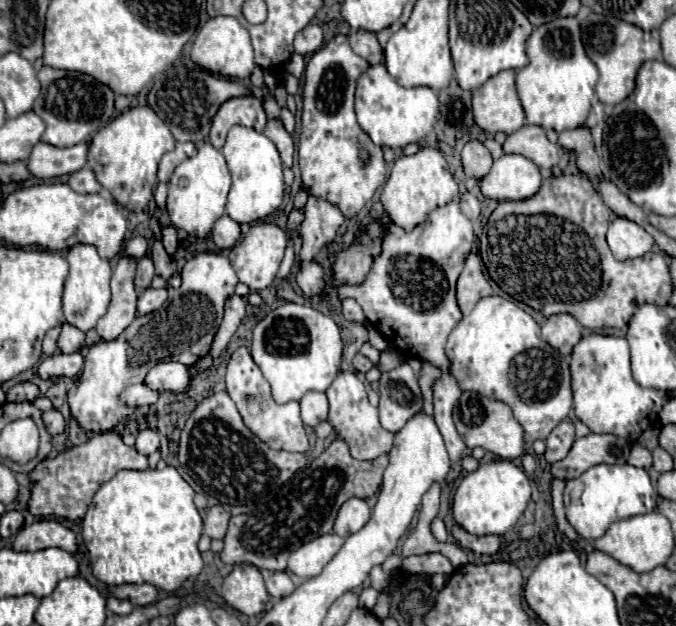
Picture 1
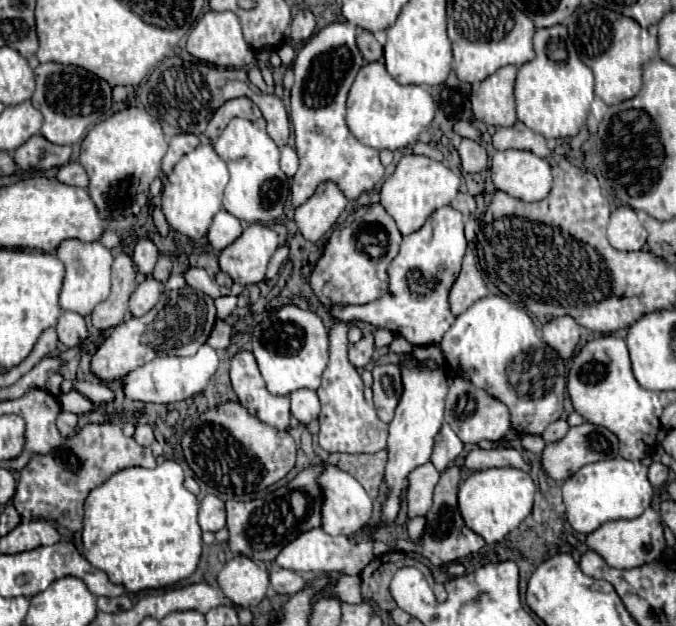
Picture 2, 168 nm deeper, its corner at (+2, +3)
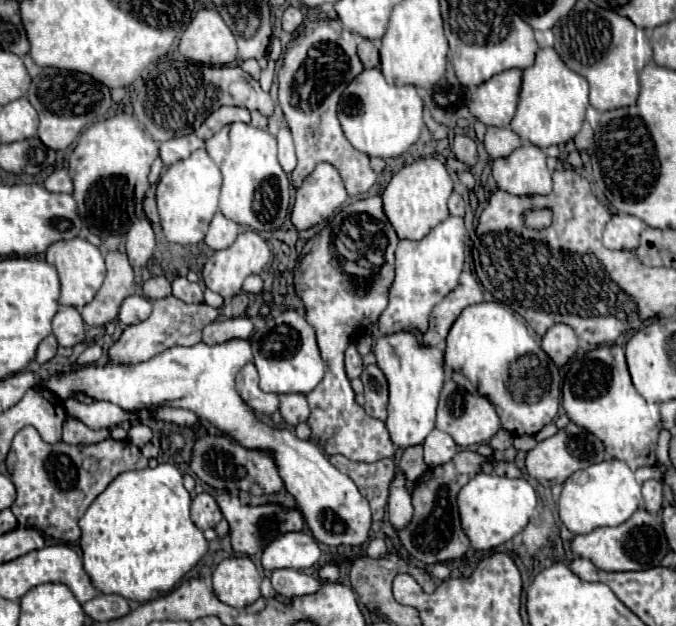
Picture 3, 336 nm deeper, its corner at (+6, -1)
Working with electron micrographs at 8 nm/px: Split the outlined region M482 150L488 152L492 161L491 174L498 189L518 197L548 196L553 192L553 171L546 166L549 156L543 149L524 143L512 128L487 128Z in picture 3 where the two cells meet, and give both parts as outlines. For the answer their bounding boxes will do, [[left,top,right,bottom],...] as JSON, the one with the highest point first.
[[481,128,525,159],[491,143,553,197]]

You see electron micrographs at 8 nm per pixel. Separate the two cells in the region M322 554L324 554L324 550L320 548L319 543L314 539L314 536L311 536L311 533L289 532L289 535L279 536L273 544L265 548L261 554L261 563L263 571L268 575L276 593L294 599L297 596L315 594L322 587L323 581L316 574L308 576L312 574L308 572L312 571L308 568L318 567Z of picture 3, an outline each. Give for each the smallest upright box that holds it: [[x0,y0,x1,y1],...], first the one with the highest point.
[[261,532,324,574],[267,569,323,599]]

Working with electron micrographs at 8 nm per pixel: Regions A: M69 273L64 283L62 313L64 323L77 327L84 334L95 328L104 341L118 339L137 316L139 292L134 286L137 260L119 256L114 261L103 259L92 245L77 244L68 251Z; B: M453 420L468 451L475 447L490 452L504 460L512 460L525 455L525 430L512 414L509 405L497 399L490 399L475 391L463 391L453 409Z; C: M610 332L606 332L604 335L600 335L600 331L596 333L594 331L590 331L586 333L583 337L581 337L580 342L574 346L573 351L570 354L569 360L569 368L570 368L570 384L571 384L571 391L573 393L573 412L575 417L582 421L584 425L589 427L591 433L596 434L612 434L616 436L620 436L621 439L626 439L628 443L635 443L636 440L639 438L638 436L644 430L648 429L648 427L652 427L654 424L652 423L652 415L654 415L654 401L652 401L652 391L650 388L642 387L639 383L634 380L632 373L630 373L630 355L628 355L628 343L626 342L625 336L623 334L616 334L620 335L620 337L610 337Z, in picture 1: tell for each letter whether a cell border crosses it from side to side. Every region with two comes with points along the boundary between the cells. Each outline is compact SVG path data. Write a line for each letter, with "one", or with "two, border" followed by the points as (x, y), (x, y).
A: two, border (112, 261), (109, 283), (110, 300), (95, 327)
B: one
C: one

